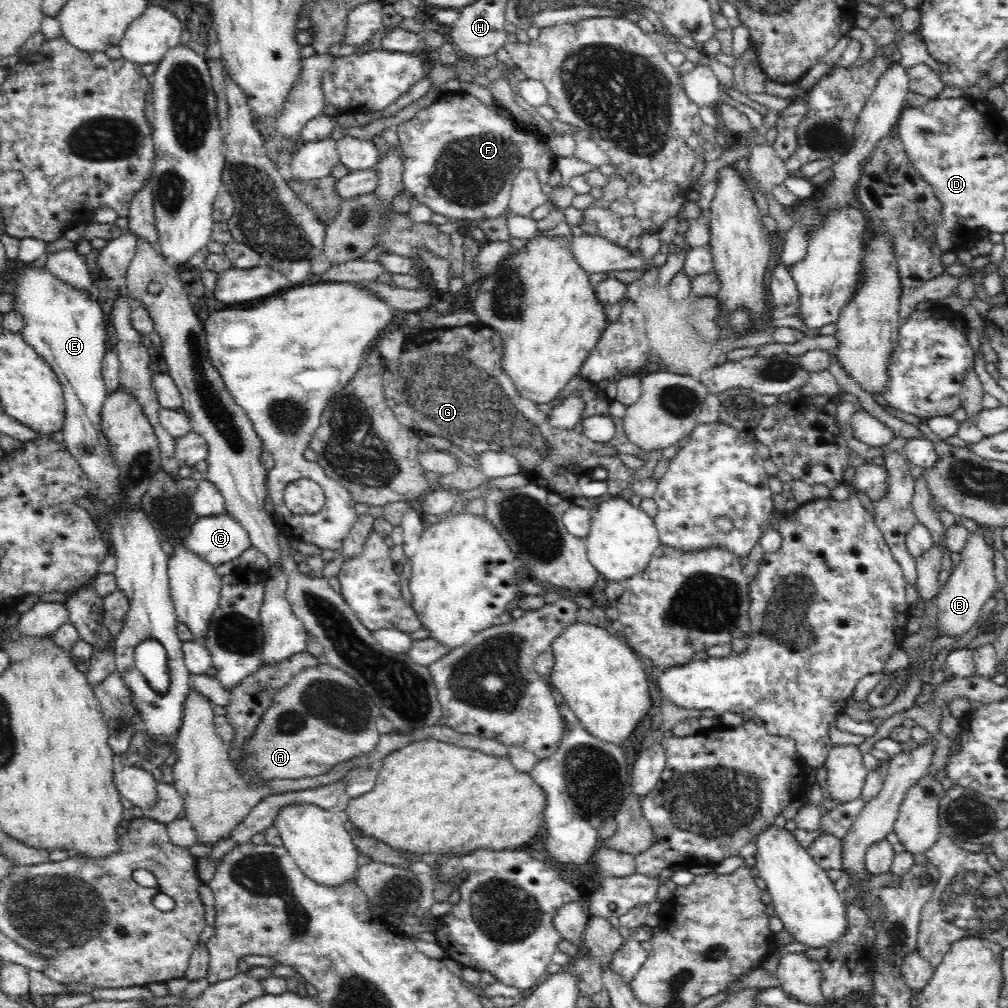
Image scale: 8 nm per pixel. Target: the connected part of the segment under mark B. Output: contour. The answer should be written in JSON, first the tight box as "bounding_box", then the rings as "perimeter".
{"bounding_box":[935,530,998,640],"perimeter":[[[981,530],[979,534],[971,533],[968,536],[968,544],[962,549],[961,562],[952,566],[952,574],[939,589],[936,597],[938,611],[935,632],[938,636],[947,636],[955,640],[958,640],[962,634],[966,634],[976,624],[982,606],[994,595],[998,587],[994,577],[992,549],[986,546]]]}

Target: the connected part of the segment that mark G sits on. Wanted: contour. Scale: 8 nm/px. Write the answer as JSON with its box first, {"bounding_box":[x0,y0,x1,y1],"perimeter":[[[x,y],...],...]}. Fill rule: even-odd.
{"bounding_box":[383,323,663,505],"perimeter":[[[482,323],[458,326],[458,328],[434,329],[424,331],[415,337],[407,337],[401,354],[399,371],[390,373],[386,370],[384,374],[383,388],[387,406],[393,410],[400,424],[412,430],[418,430],[421,434],[446,438],[473,459],[476,458],[476,454],[486,452],[486,450],[507,452],[516,457],[521,473],[529,483],[537,484],[550,492],[558,492],[564,499],[572,500],[578,496],[583,496],[578,487],[578,479],[582,474],[585,474],[591,468],[596,468],[596,466],[605,466],[608,470],[608,488],[610,488],[602,496],[594,498],[593,501],[596,505],[604,502],[604,500],[610,500],[614,496],[619,496],[618,494],[624,488],[631,488],[634,483],[654,474],[656,465],[663,459],[662,449],[642,450],[633,442],[630,442],[623,427],[622,417],[616,417],[616,438],[612,442],[608,442],[608,446],[616,448],[619,456],[599,454],[601,448],[605,447],[605,443],[592,442],[583,433],[582,424],[585,418],[606,416],[614,420],[614,416],[610,413],[612,401],[597,383],[590,382],[576,374],[568,380],[565,388],[560,390],[560,393],[550,403],[536,405],[534,402],[520,397],[515,382],[503,369],[503,345],[504,341],[502,341],[500,333]],[[570,396],[580,398],[585,405],[578,424],[575,424],[572,430],[550,427],[546,423],[546,416],[552,411],[552,408],[559,406]],[[622,454],[633,454],[638,458],[643,458],[645,467],[637,470],[637,472],[630,471],[621,461],[620,455]],[[558,466],[575,466],[578,470],[566,475],[556,475],[554,469]]]}

